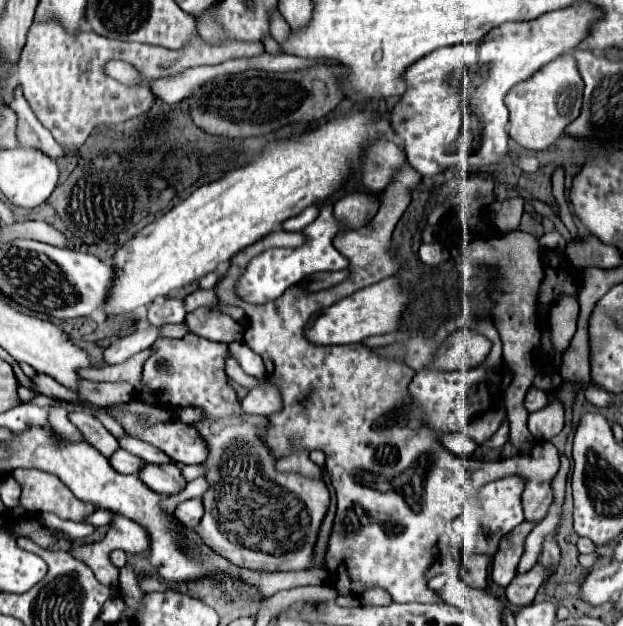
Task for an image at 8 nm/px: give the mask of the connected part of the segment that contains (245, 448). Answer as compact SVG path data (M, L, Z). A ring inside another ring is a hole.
M185 335L183 339L159 339L155 345L153 345L157 351L147 359L147 363L143 365L143 385L139 389L139 393L143 395L155 395L159 399L163 399L163 403L167 405L177 405L177 407L199 407L203 409L209 419L195 425L195 429L203 435L205 443L209 445L211 449L211 455L207 459L207 467L209 467L209 473L207 473L207 479L213 483L213 487L203 495L203 503L205 503L205 515L201 519L201 535L205 539L205 543L209 547L215 547L215 551L223 557L227 557L231 563L239 565L239 567L249 567L249 569L259 569L259 571L295 571L295 569L307 569L311 563L313 563L313 557L315 557L315 543L317 543L317 537L319 537L319 527L327 515L327 509L329 509L329 491L325 487L323 481L315 481L315 479L307 479L303 475L295 475L295 473L289 473L289 475L283 475L283 473L277 473L275 471L275 457L269 453L269 449L265 447L265 443L261 441L259 437L259 429L267 423L267 417L247 417L241 413L241 407L239 407L239 399L235 395L235 391L231 389L231 385L227 383L227 375L225 375L225 353L227 353L227 345L225 343L215 343L215 341L209 341L209 339L203 339L199 335Z

